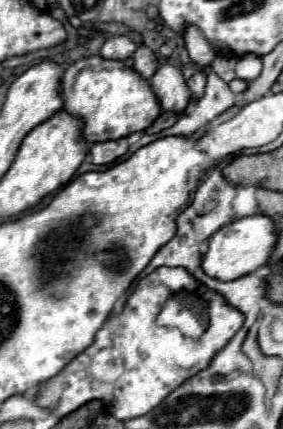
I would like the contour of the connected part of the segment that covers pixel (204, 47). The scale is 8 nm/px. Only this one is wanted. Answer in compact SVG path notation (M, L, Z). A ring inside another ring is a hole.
M192 24L186 26L182 34L184 34L184 42L186 42L186 48L188 48L192 62L198 64L200 68L208 68L212 64L212 60L216 58L216 52L212 50L206 36Z

